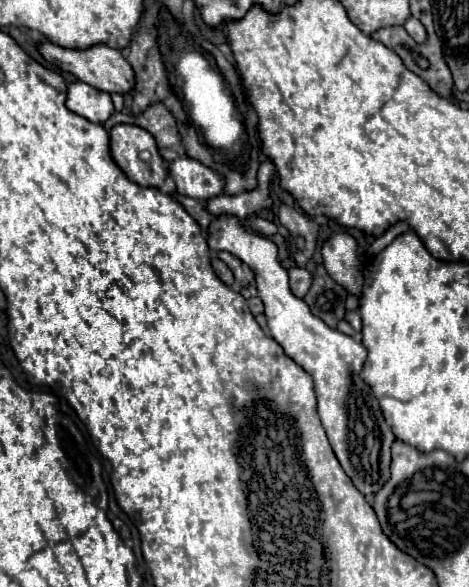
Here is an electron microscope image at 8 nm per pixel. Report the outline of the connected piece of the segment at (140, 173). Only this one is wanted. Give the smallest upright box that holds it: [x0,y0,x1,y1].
[110,123,164,187]

